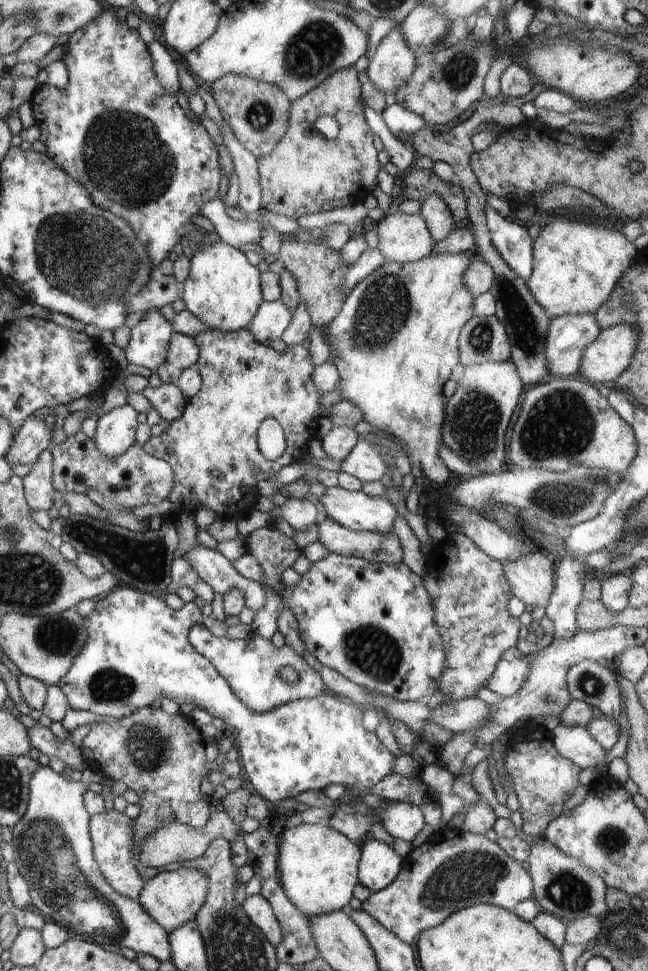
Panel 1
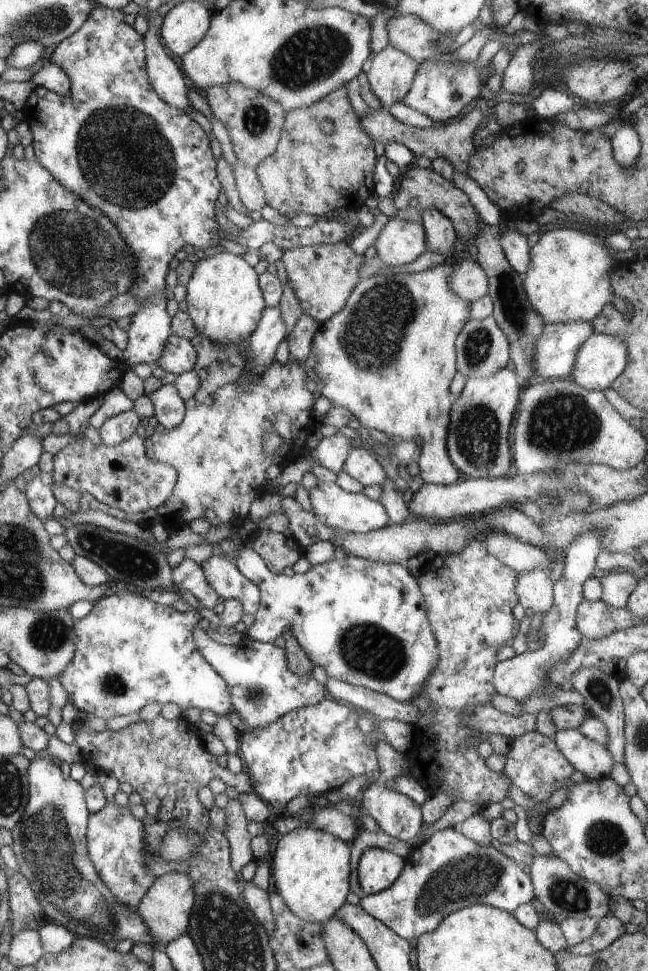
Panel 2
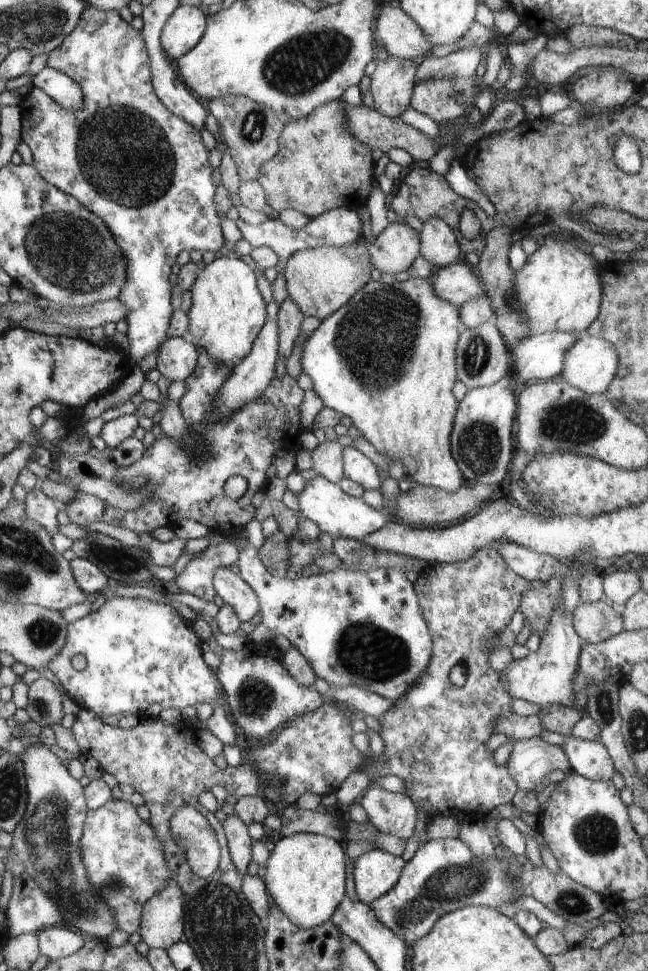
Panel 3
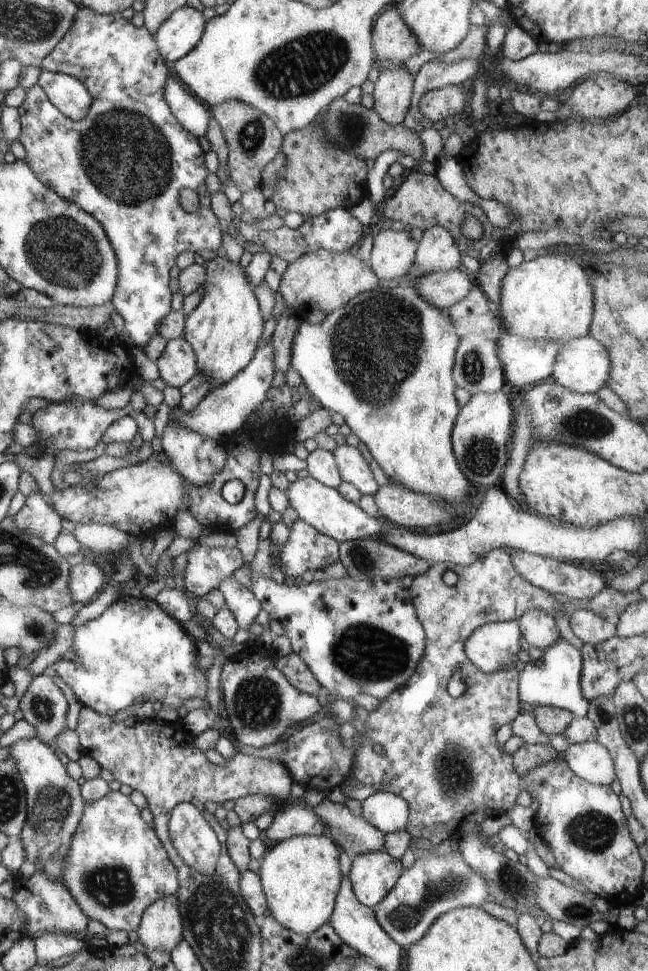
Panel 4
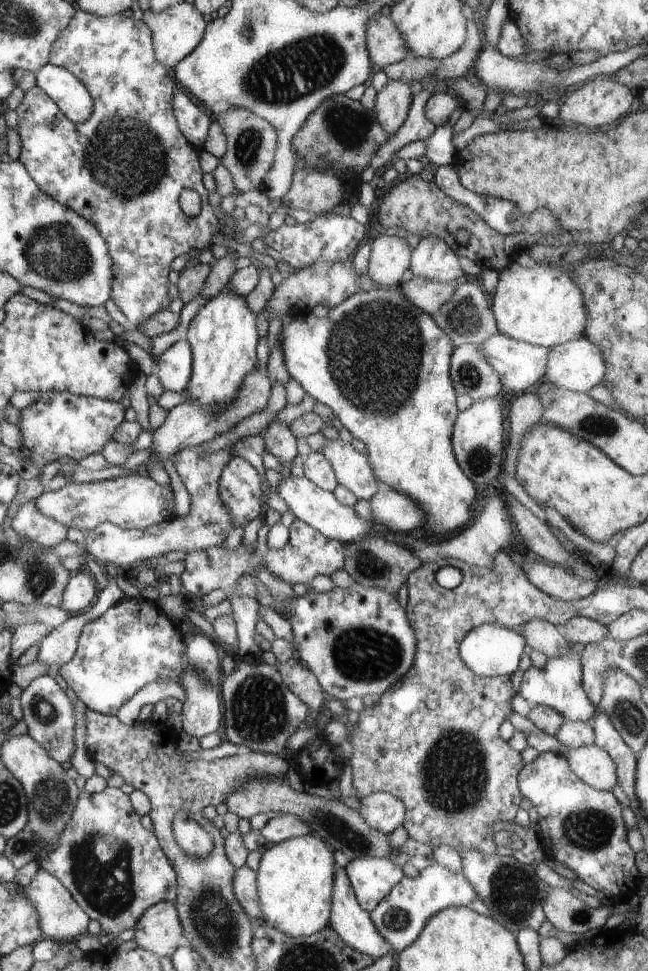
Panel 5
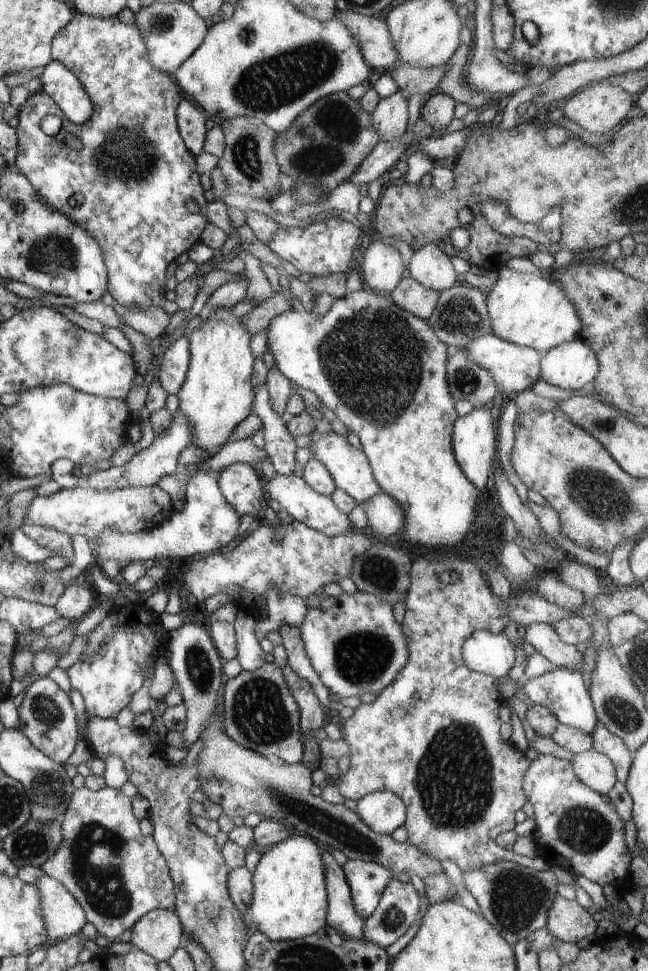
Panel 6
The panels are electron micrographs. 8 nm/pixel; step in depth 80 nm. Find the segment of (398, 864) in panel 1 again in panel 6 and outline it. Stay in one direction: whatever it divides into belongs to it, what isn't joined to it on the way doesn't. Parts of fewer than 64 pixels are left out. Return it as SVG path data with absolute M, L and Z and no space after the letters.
M348 859L343 866L356 914L366 920L376 910L381 894L392 879L411 883L410 874L393 873L375 862Z

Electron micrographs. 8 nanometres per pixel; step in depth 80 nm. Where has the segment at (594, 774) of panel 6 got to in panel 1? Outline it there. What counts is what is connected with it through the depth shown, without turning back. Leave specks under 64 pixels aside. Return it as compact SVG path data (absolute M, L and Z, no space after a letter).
M555 722L552 738L556 751L580 768L600 768L607 751L592 737L586 727L567 726Z

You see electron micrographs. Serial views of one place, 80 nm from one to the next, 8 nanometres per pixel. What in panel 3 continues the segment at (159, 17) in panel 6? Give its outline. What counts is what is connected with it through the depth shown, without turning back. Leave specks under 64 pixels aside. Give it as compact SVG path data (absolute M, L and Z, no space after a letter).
M178 6L161 33L160 46L172 62L187 54L204 36L207 16L194 6Z

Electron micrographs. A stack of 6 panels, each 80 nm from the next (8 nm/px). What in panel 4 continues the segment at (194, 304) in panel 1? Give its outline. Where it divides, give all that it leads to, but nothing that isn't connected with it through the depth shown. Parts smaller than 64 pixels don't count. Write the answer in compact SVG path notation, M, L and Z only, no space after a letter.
M208 257L203 295L198 307L187 316L183 332L194 348L198 369L212 380L212 390L230 382L254 358L264 332L264 314L260 314L254 286L248 282L244 267L228 257Z

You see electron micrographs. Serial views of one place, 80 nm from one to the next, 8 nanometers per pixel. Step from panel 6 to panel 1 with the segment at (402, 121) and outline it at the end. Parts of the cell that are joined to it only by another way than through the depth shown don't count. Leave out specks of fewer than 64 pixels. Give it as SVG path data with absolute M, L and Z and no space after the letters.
M395 26L378 42L378 49L366 69L372 84L389 95L390 101L394 92L409 82L415 64L415 53L410 44L406 44L404 34Z

